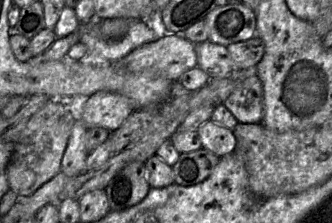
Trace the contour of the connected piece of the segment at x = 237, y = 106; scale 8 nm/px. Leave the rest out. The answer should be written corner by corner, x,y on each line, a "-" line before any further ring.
257,75
240,81
223,103
241,123
261,123
264,117
264,88

